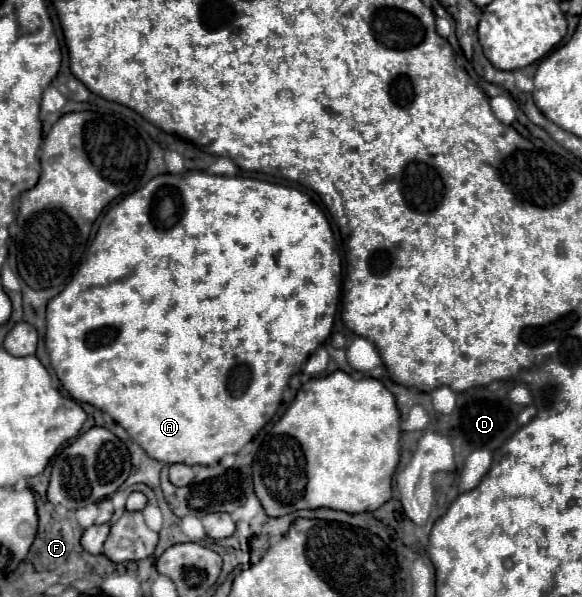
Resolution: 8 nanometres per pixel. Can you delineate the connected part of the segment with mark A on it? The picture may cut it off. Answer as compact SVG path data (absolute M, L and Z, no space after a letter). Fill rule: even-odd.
M206 172L160 174L144 188L110 206L76 276L48 302L46 348L50 364L74 400L108 412L158 462L182 462L188 466L218 464L222 456L236 454L246 446L274 418L290 376L300 372L304 360L326 342L334 324L342 280L342 262L330 224L308 194L290 186L242 176L212 176Z

